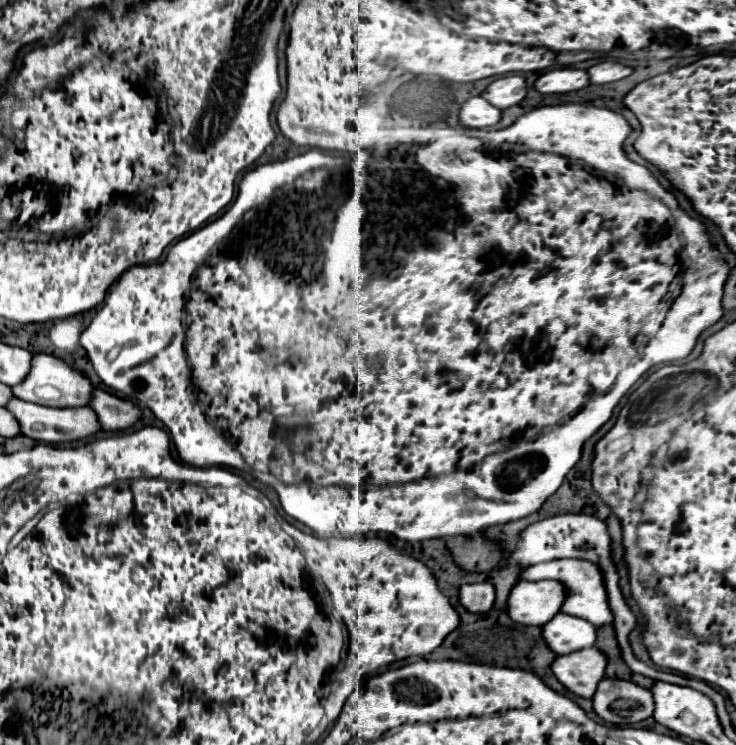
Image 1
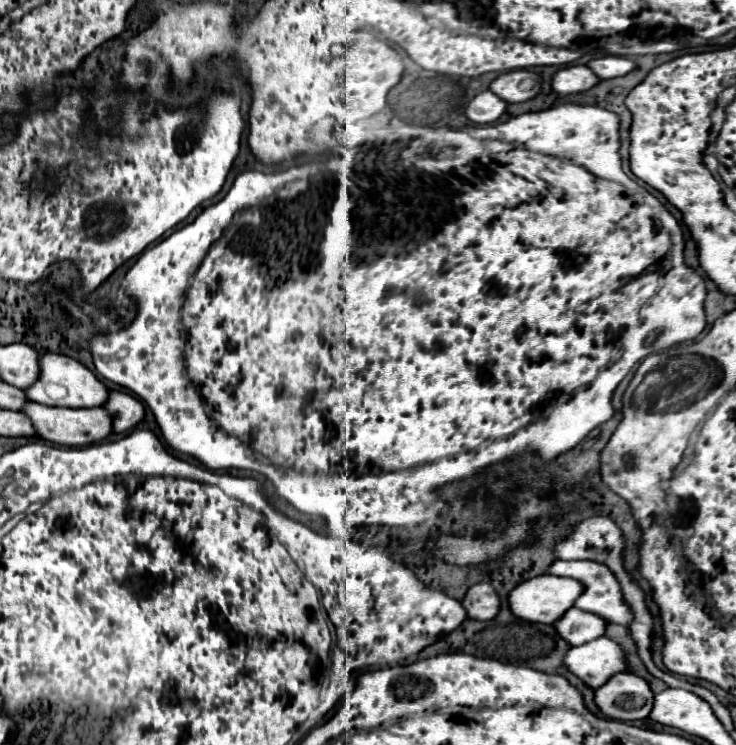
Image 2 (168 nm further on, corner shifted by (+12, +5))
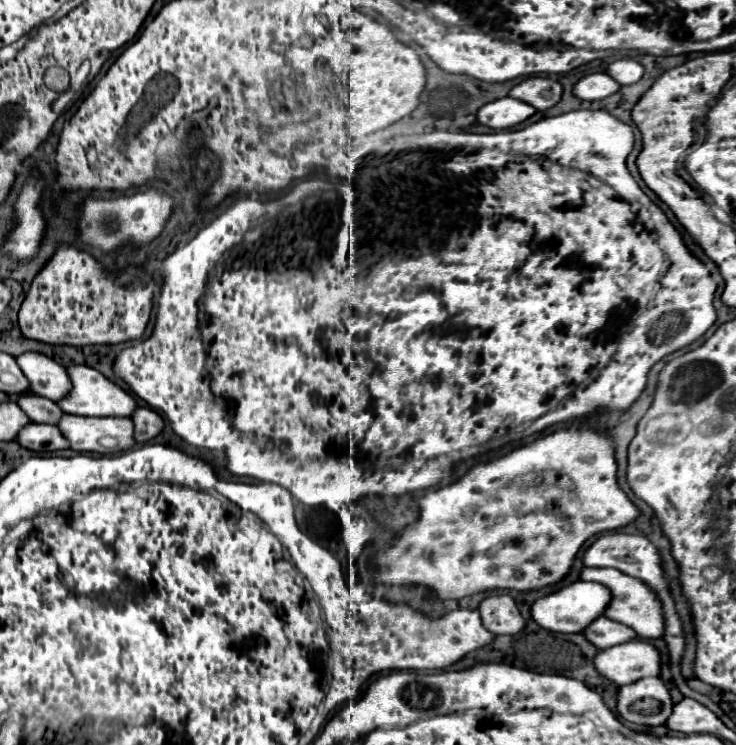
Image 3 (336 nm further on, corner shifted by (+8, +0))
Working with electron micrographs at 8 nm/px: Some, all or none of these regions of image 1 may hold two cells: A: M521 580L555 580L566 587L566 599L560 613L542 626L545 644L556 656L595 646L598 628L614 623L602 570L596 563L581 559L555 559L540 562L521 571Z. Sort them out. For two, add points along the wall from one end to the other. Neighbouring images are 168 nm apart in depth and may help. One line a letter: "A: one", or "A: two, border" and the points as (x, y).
A: two, border (561, 612), (579, 616), (598, 627)

